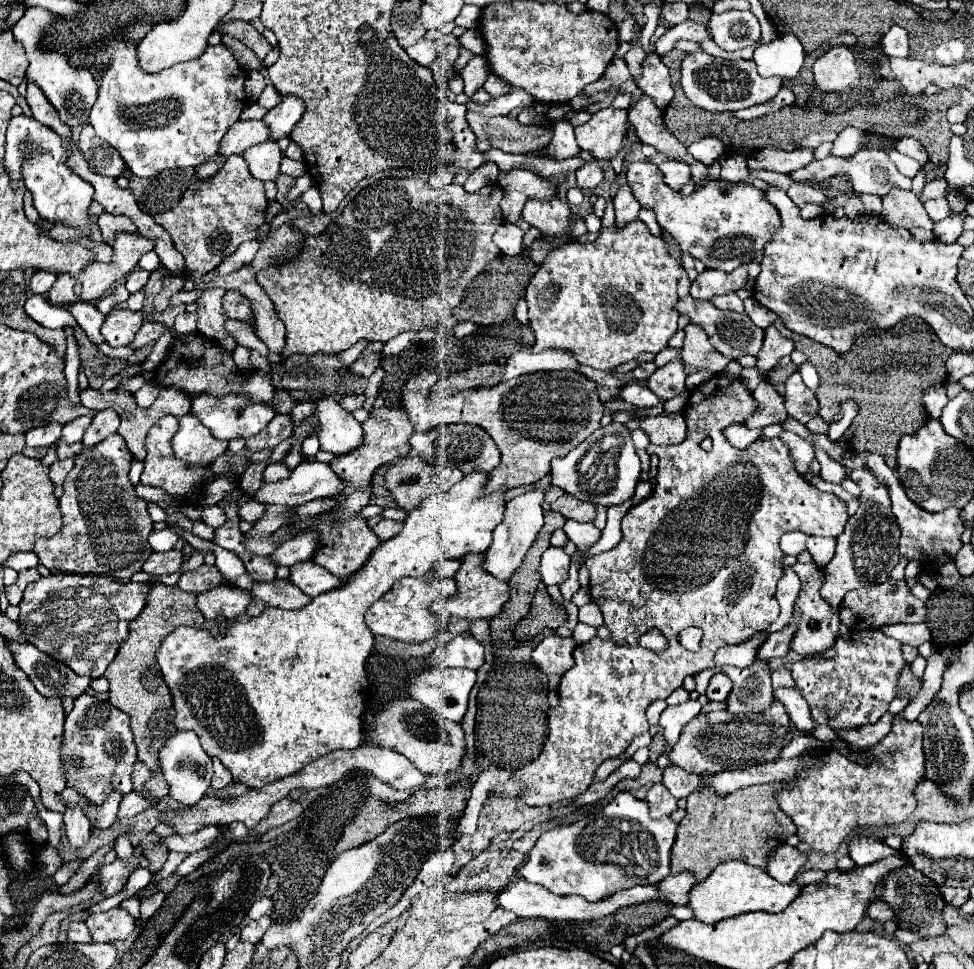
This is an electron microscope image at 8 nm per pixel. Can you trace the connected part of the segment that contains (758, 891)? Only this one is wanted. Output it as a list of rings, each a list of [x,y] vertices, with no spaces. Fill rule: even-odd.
[[[733,860],[733,862],[719,864],[719,868],[715,868],[715,872],[707,876],[707,880],[693,886],[689,906],[693,908],[697,920],[713,924],[743,912],[755,912],[755,910],[781,912],[787,908],[787,904],[791,904],[799,896],[801,888],[803,886],[797,884],[795,880],[791,884],[779,884],[763,868],[755,868],[755,866]]]

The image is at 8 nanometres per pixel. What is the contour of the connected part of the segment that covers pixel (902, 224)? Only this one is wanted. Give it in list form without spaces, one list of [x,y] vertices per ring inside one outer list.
[[[893,186],[893,190],[883,196],[883,212],[881,218],[895,226],[895,228],[909,228],[909,226],[923,226],[931,230],[933,222],[929,214],[925,212],[923,204],[911,190],[903,190],[899,186]]]

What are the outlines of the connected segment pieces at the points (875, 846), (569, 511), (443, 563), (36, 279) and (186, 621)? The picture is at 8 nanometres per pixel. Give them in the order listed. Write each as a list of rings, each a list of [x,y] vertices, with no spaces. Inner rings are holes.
[[[857,836],[851,840],[849,846],[849,856],[853,858],[853,862],[857,866],[869,866],[877,860],[883,860],[887,856],[897,856],[901,860],[905,860],[903,852],[889,848],[885,842],[875,840],[875,838],[867,838],[867,836]]]
[[[561,496],[551,504],[551,510],[561,512],[565,518],[573,518],[577,522],[591,522],[595,518],[595,506],[585,504],[583,500],[575,500],[575,496]]]
[[[439,560],[435,570],[441,572],[441,576],[445,576],[445,578],[453,578],[457,574],[459,566],[461,566],[461,560]]]
[[[35,272],[31,278],[31,284],[29,284],[31,292],[33,294],[47,294],[55,280],[57,280],[57,276],[51,272]]]
[[[161,582],[153,584],[147,606],[143,612],[129,624],[129,636],[121,644],[115,660],[109,664],[105,678],[109,680],[109,702],[127,712],[131,716],[131,730],[135,734],[135,746],[139,760],[149,768],[151,776],[143,784],[143,792],[155,798],[165,798],[167,782],[159,776],[159,748],[175,734],[173,716],[175,710],[171,702],[171,694],[167,684],[161,678],[161,670],[155,660],[155,652],[159,650],[161,642],[171,634],[177,626],[203,626],[203,614],[197,608],[197,596],[191,592],[183,592],[179,586],[165,586]]]

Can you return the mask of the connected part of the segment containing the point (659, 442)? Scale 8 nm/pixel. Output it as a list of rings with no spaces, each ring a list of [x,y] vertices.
[[[675,412],[673,416],[649,416],[647,420],[643,420],[641,428],[649,434],[653,446],[677,446],[687,436],[685,418],[679,412]]]

